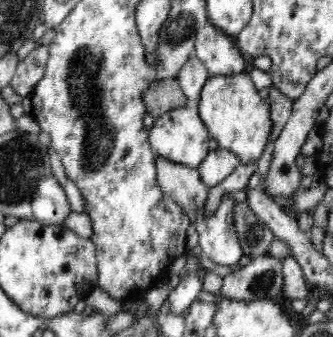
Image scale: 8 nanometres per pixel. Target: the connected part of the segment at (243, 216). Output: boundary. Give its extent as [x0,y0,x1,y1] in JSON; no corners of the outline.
[233,202,274,256]

